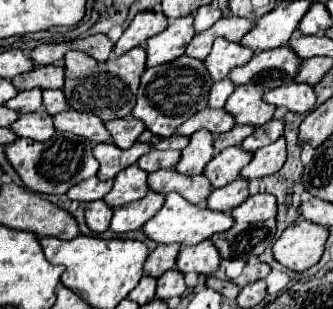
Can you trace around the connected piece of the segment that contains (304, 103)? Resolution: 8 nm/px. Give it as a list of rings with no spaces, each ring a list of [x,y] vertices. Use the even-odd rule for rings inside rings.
[[[289,83],[281,85],[277,89],[271,89],[263,95],[265,103],[271,103],[275,107],[285,107],[293,113],[309,113],[315,105],[315,93],[311,85],[303,83]]]

